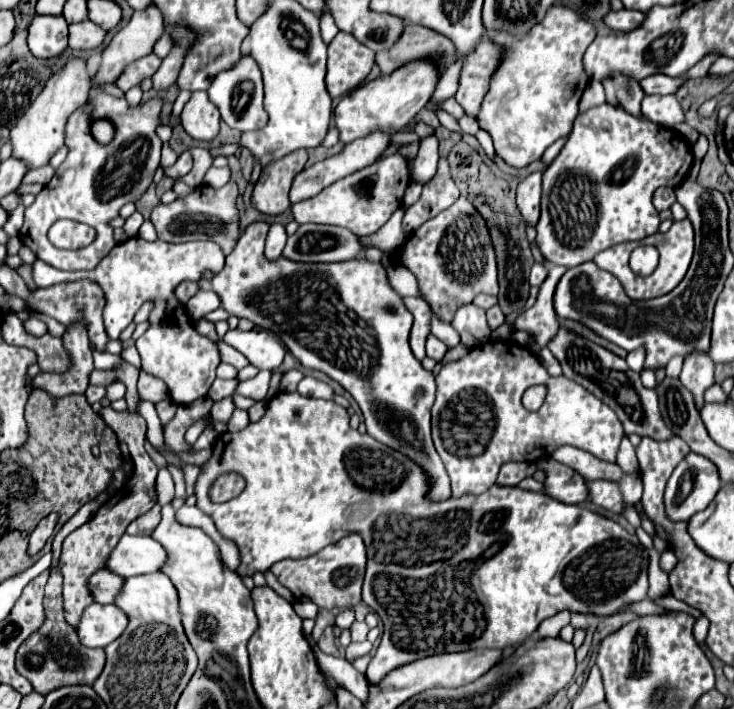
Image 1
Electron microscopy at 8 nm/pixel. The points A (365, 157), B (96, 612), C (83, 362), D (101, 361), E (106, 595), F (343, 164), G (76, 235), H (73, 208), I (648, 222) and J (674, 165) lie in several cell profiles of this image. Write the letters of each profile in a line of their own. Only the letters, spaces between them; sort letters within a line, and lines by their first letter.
A F
B
C
D
E
G
H
I J

